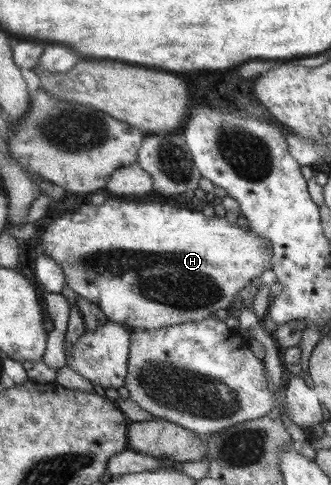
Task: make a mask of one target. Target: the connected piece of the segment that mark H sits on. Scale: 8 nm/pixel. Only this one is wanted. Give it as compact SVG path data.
M108 196L104 204L99 206L89 204L82 201L74 208L68 210L65 214L61 213L59 218L55 218L52 222L46 224L37 236L43 253L49 255L65 273L66 285L75 291L79 297L97 305L101 308L103 314L110 322L115 322L126 327L131 327L131 331L159 331L165 327L183 325L189 322L200 322L207 318L214 317L216 311L220 308L228 308L237 300L237 294L250 283L258 283L259 278L265 270L271 268L270 264L270 244L266 238L259 236L251 229L245 230L239 227L237 221L229 222L225 217L213 216L207 218L203 212L199 212L197 208L183 208L183 206L175 206L169 202L156 202L155 200L145 200L145 202L137 202L133 200L125 200L125 197Z

